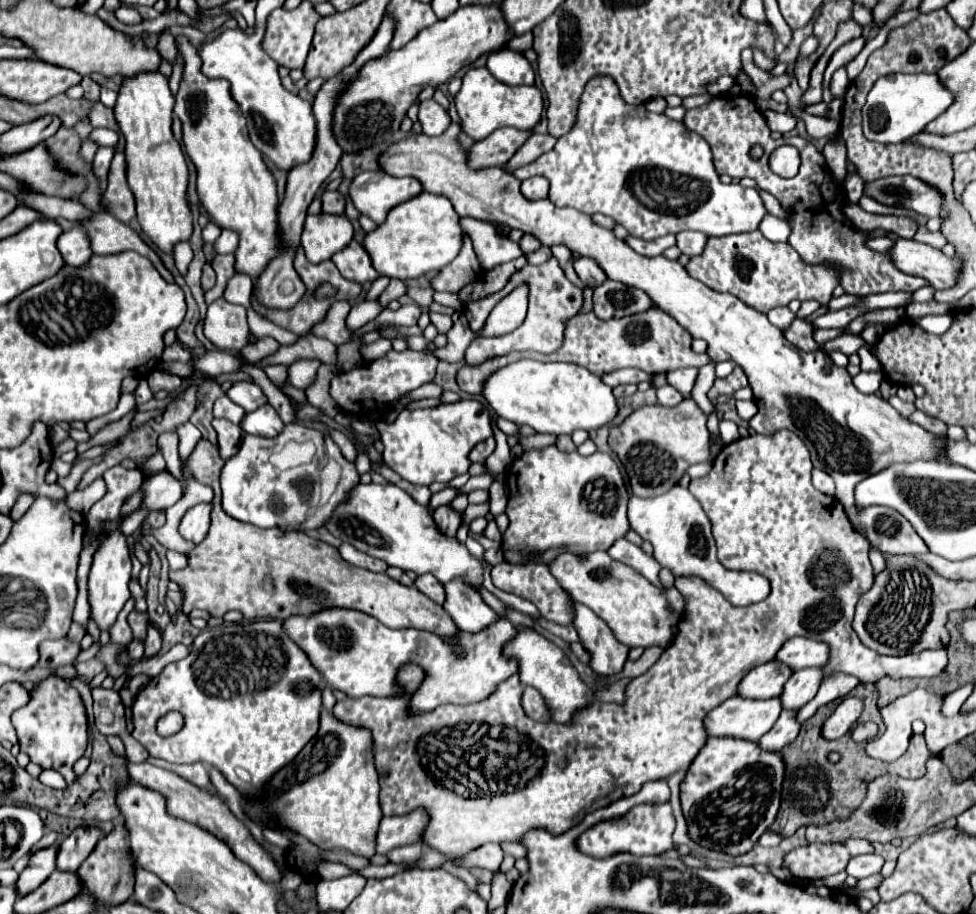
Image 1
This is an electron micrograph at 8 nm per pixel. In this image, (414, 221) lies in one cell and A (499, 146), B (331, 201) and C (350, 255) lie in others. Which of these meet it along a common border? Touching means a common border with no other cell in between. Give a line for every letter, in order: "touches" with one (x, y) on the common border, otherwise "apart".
A: apart
B: apart
C: touches (370, 259)

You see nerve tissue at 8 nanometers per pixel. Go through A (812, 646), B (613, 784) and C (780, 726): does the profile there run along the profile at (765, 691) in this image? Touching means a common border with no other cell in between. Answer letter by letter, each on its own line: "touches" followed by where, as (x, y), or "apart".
A: touches (783, 665)
B: touches (749, 671)
C: apart

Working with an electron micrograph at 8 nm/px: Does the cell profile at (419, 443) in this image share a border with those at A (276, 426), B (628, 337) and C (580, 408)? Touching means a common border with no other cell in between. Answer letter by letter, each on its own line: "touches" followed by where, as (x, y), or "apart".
A: apart
B: touches (472, 397)
C: touches (487, 404)

